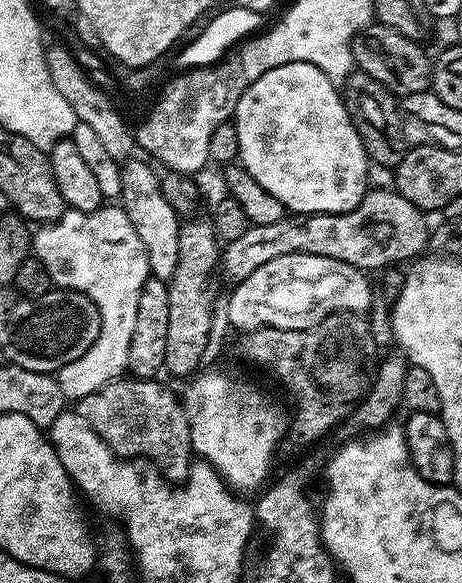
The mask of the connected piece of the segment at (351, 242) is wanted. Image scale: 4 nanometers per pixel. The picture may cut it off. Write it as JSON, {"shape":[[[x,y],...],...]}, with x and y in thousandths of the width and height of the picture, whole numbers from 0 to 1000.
{"shape":[[[816,322],[794,328],[781,340],[777,352],[753,364],[680,364],[667,370],[658,370],[654,367],[617,367],[608,381],[582,381],[574,388],[565,388],[563,384],[543,384],[530,395],[530,401],[522,401],[522,408],[504,408],[502,412],[489,413],[487,424],[481,427],[474,443],[474,460],[478,461],[481,472],[485,467],[485,470],[500,479],[500,484],[515,484],[530,477],[539,477],[539,470],[548,470],[548,463],[556,463],[565,456],[574,456],[574,449],[591,449],[591,443],[613,443],[617,436],[643,436],[649,432],[652,436],[686,436],[695,443],[729,443],[729,449],[747,449],[755,456],[764,456],[779,463],[797,463],[794,460],[827,463],[840,455],[870,455],[874,451],[872,446],[881,446],[879,449],[896,448],[900,443],[913,441],[918,434],[926,431],[937,391],[931,383],[924,386],[922,376],[926,377],[926,372],[920,369],[916,358],[894,353],[894,346],[885,346],[885,340],[877,340],[866,333],[866,329],[833,322]]]}

